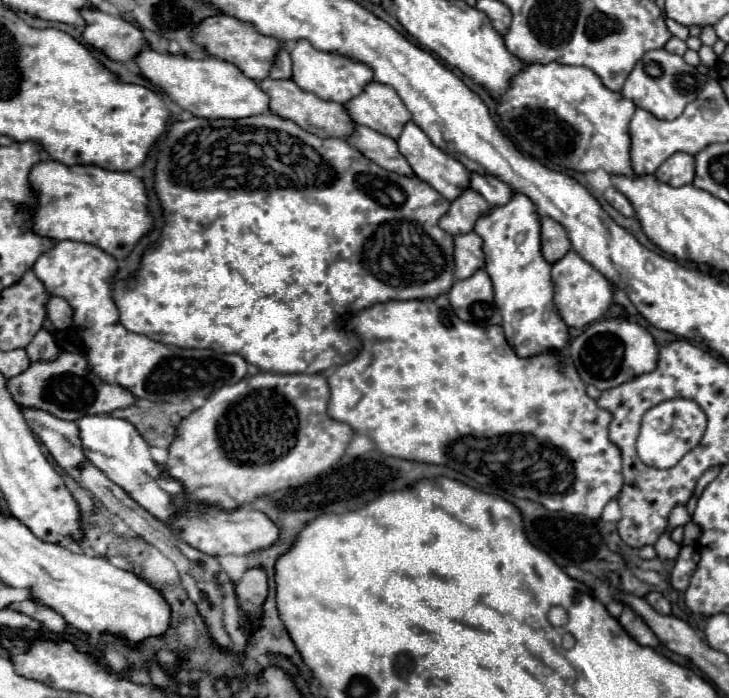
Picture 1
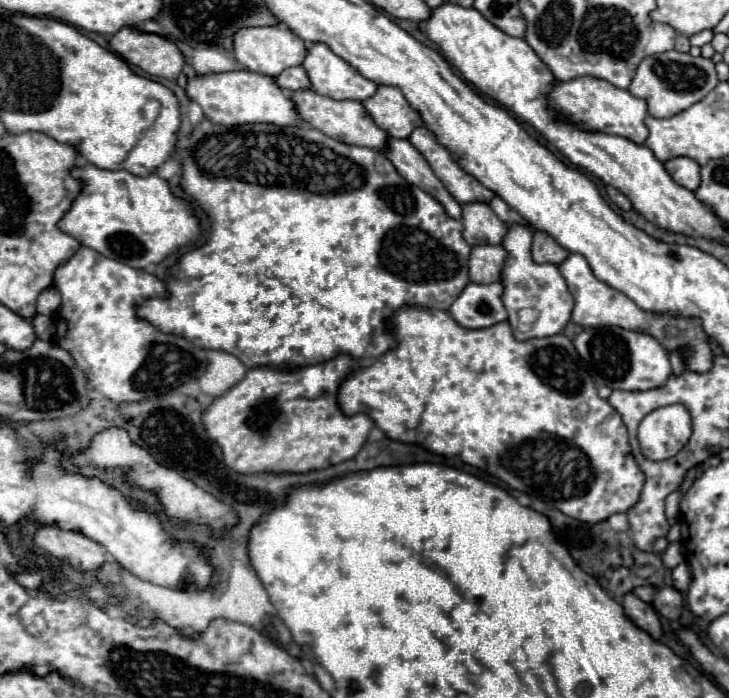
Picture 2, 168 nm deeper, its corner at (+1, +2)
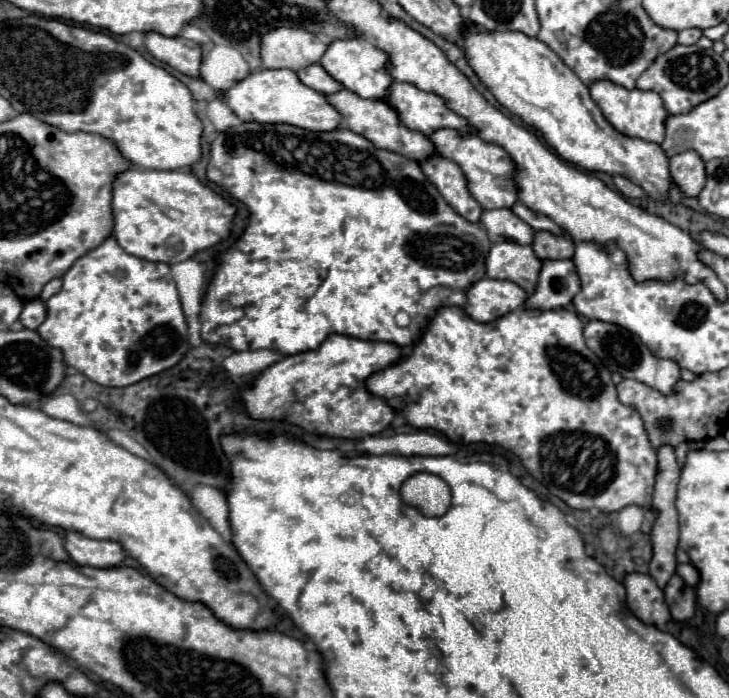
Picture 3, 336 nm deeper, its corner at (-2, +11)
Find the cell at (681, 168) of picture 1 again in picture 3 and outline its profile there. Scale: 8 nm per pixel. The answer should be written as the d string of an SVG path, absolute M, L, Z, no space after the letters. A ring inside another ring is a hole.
M685 151L671 157L671 177L675 185L687 195L697 197L705 185L705 165L697 151Z

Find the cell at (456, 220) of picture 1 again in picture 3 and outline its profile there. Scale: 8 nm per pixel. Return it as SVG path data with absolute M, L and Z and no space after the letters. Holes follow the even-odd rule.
M491 209L481 213L481 225L487 231L491 243L513 241L529 245L533 241L533 229L521 221L511 209Z

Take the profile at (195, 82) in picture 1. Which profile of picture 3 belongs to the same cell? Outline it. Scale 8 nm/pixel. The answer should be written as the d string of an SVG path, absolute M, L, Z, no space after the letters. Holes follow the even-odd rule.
M259 69L237 81L227 91L221 91L221 99L241 121L259 123L289 123L309 131L329 131L341 123L341 115L327 103L323 93L317 93L303 85L295 71L289 69Z

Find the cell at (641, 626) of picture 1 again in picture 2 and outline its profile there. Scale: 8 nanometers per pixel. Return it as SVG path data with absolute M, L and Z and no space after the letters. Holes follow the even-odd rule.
M628 592L624 596L624 612L626 616L638 626L642 628L644 632L648 632L652 638L660 640L662 636L662 624L660 624L660 616L656 614L656 610L652 608L652 604L646 604L642 602L638 596L634 596L632 592Z

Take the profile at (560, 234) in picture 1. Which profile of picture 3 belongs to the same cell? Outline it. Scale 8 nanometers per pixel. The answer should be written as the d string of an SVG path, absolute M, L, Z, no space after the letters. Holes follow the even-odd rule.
M537 231L531 247L539 259L571 259L575 243L565 235L555 235L551 231Z

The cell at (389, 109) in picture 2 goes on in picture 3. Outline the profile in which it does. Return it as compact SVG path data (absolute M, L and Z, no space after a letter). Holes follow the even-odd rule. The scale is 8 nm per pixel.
M391 83L385 101L397 111L401 123L411 131L429 135L435 129L451 127L461 135L475 133L475 129L471 129L463 117L445 107L439 95L425 93L411 83Z

